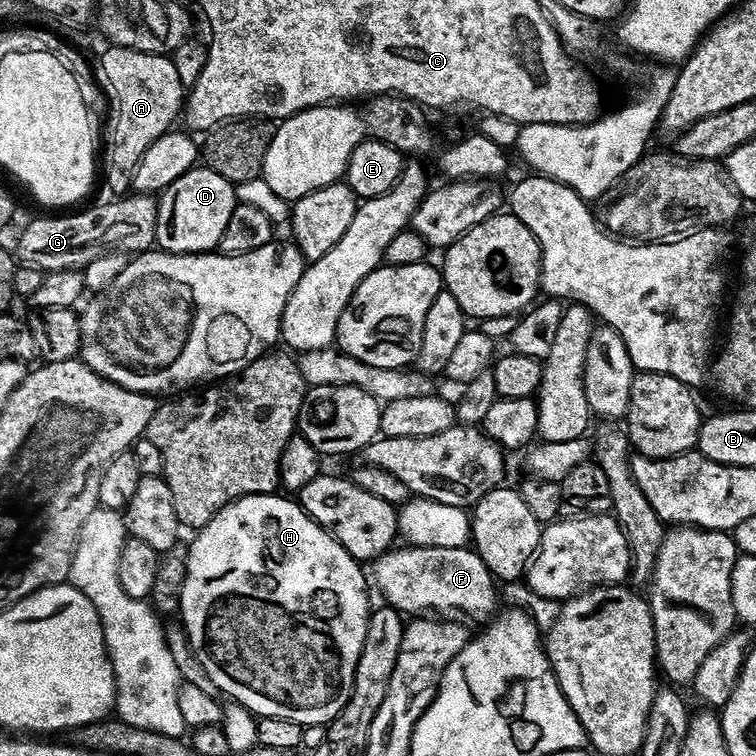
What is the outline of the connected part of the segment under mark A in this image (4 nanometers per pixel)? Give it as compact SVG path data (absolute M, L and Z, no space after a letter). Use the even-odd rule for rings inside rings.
M105 47L100 56L98 72L102 84L112 91L116 99L116 129L108 144L108 165L103 165L104 180L109 193L124 194L132 187L132 173L142 161L147 148L159 136L169 131L181 115L186 104L186 88L179 81L175 62L167 55L159 56L129 48ZM104 75L104 80L103 76Z

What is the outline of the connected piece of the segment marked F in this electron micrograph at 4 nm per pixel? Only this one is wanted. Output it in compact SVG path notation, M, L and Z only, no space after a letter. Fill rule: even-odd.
M468 546L403 547L393 547L374 562L376 584L384 595L383 603L387 607L397 608L401 614L439 614L444 618L460 617L483 622L493 619L497 611L498 584L475 550Z

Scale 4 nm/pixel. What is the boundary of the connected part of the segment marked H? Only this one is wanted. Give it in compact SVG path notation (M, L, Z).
M265 494L263 496L242 496L232 504L228 504L205 528L195 533L196 541L190 544L187 559L185 582L181 588L179 601L179 617L188 640L195 654L211 681L229 701L236 701L251 712L254 717L273 716L286 718L301 726L308 724L327 725L346 706L346 698L350 698L350 690L354 682L354 670L358 666L358 658L362 654L362 646L368 629L370 603L368 604L368 584L364 581L361 561L355 560L341 544L335 540L331 532L327 532L310 516L305 508L301 508L295 499L284 494Z

